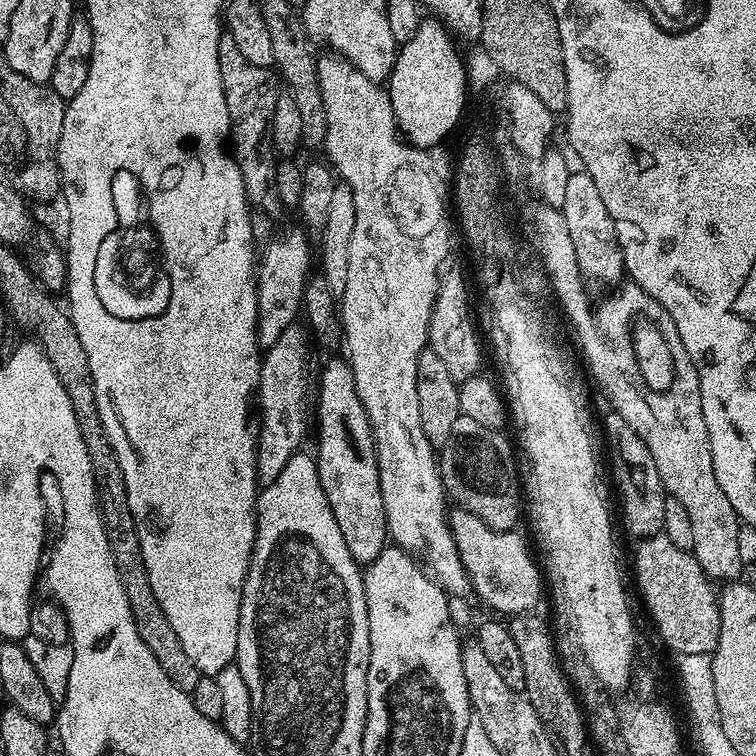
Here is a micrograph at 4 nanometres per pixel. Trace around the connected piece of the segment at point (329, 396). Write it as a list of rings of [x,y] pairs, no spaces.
[[[347,359],[332,360],[324,368],[320,376],[320,406],[316,418],[320,422],[320,437],[316,440],[314,459],[318,478],[322,482],[322,490],[326,494],[326,502],[330,502],[330,510],[334,510],[334,518],[338,522],[338,530],[342,530],[342,539],[357,564],[372,564],[384,548],[389,547],[390,537],[386,522],[386,506],[382,506],[382,486],[380,471],[376,457],[376,443],[372,437],[372,427],[368,421],[366,410],[358,398],[358,390],[352,366]]]

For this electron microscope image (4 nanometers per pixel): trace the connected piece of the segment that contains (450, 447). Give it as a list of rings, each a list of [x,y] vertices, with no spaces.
[[[460,415],[450,429],[450,438],[446,438],[444,447],[438,452],[440,481],[444,484],[447,499],[455,507],[478,514],[486,526],[499,532],[515,529],[516,519],[522,516],[522,485],[517,457],[504,435],[503,431],[495,432]]]

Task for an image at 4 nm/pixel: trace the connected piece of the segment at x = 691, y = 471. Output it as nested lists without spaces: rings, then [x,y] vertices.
[[[702,394],[696,396],[666,396],[652,400],[656,404],[658,420],[654,420],[652,432],[646,442],[646,450],[658,466],[658,474],[667,495],[682,502],[690,518],[694,546],[691,550],[702,570],[713,582],[736,582],[741,579],[744,567],[738,550],[738,534],[742,521],[736,515],[730,498],[722,494],[718,478],[714,478],[714,462],[710,454],[710,434],[706,430],[706,418],[702,414]]]

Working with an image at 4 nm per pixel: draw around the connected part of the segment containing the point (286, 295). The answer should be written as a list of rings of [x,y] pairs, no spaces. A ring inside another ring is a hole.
[[[303,227],[288,228],[284,233],[273,235],[268,247],[263,249],[256,269],[256,341],[267,350],[282,338],[282,330],[297,323],[304,303],[304,286],[310,275],[308,266],[314,262],[314,248],[308,245],[309,233]]]

